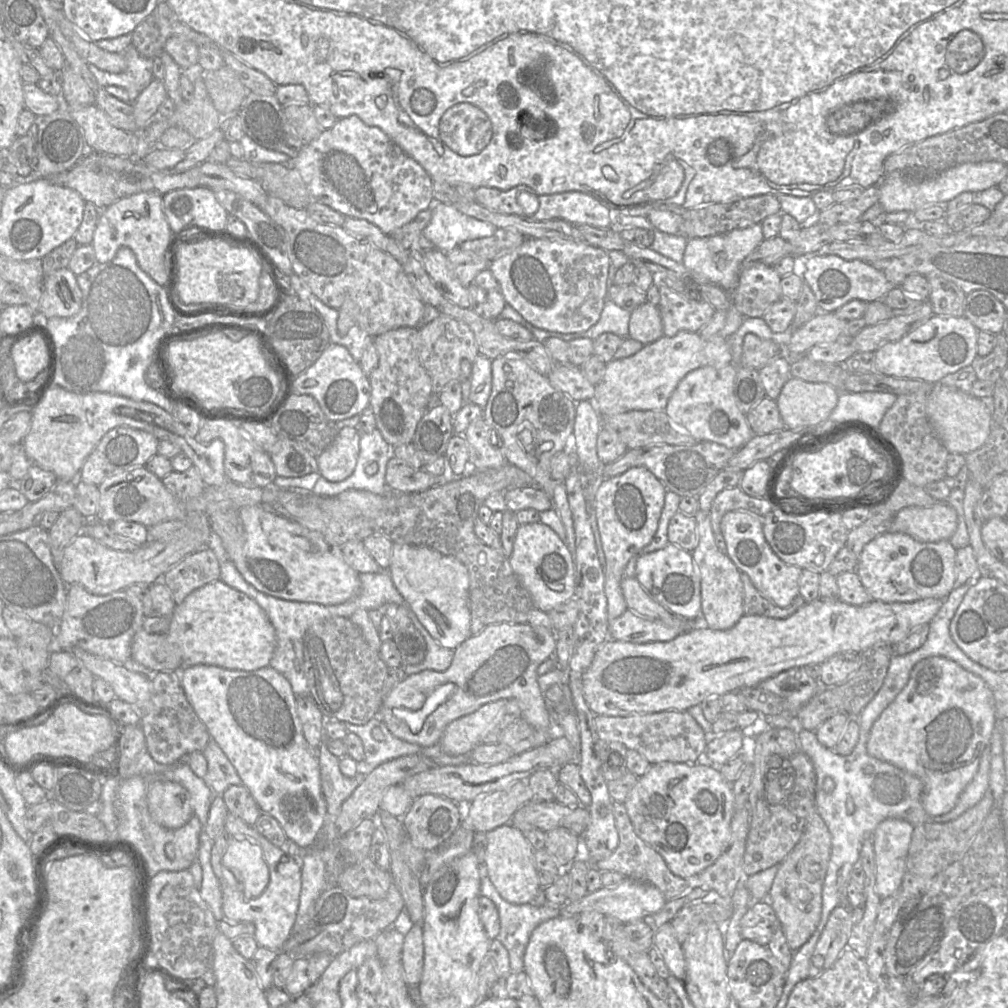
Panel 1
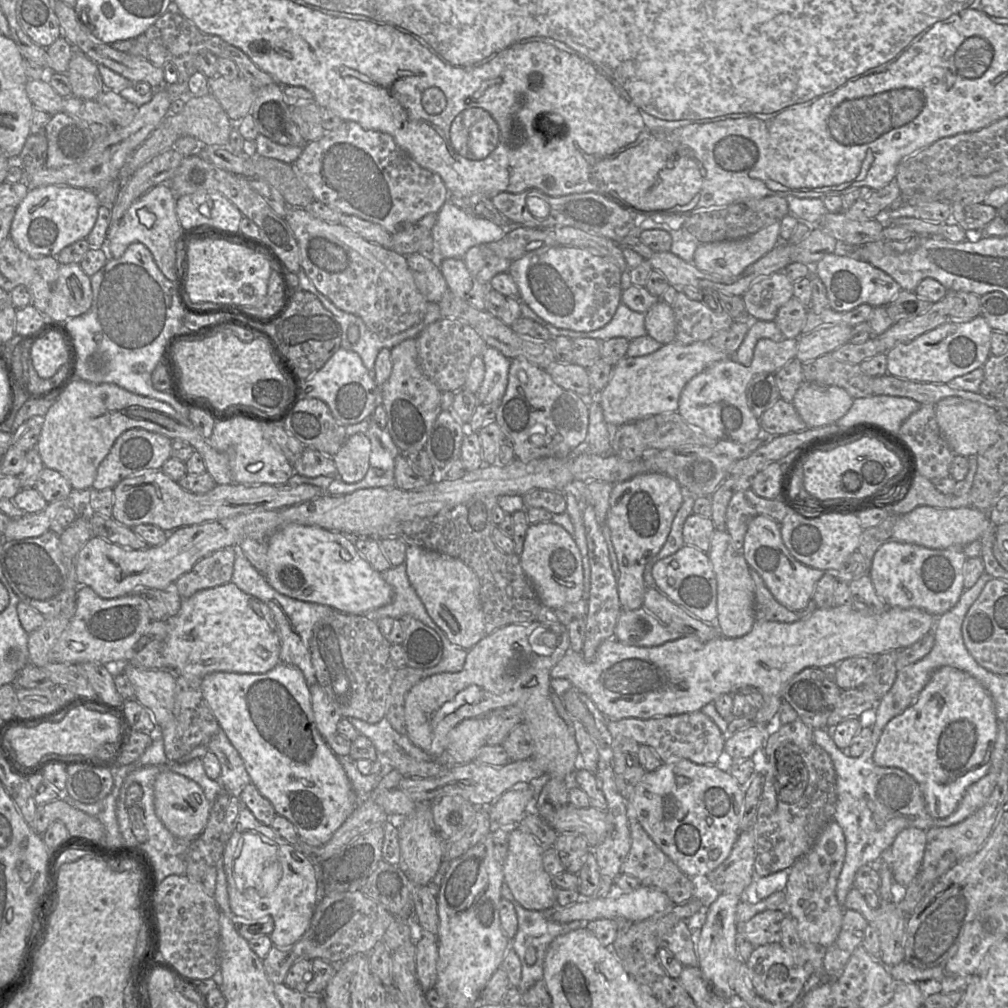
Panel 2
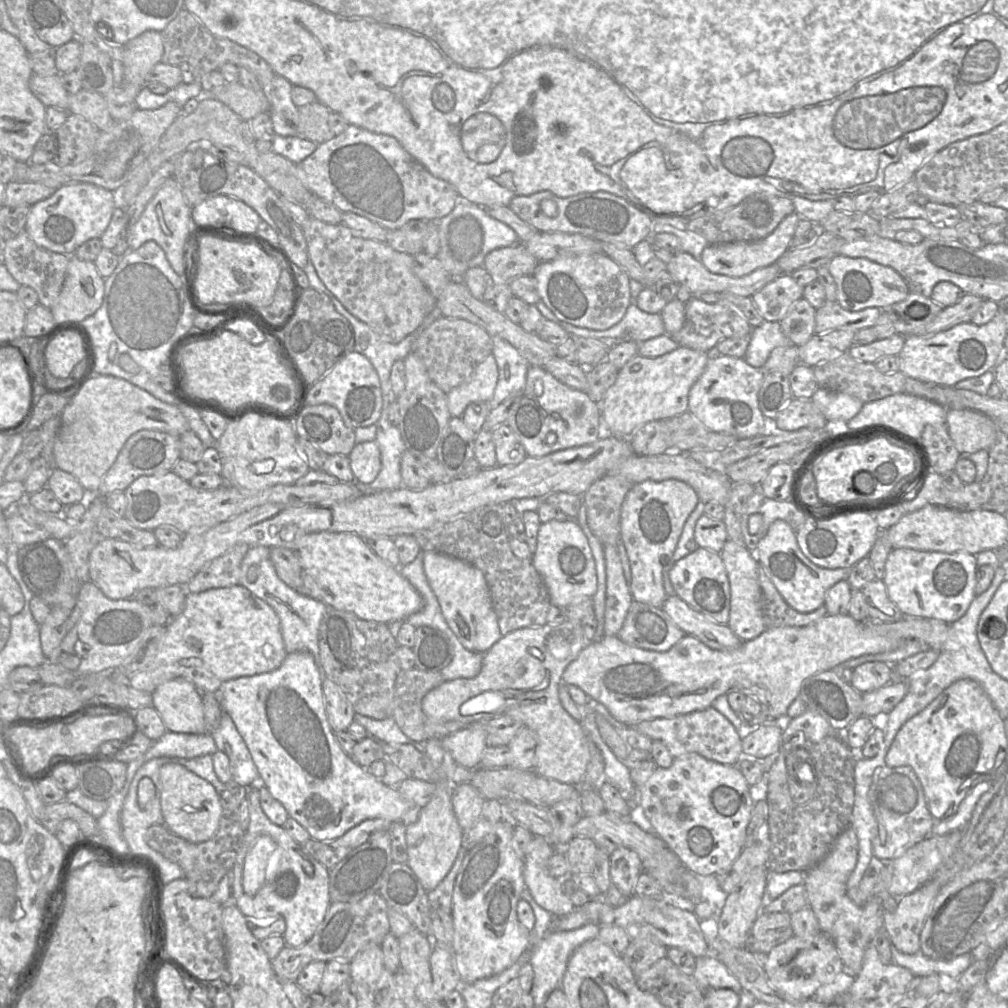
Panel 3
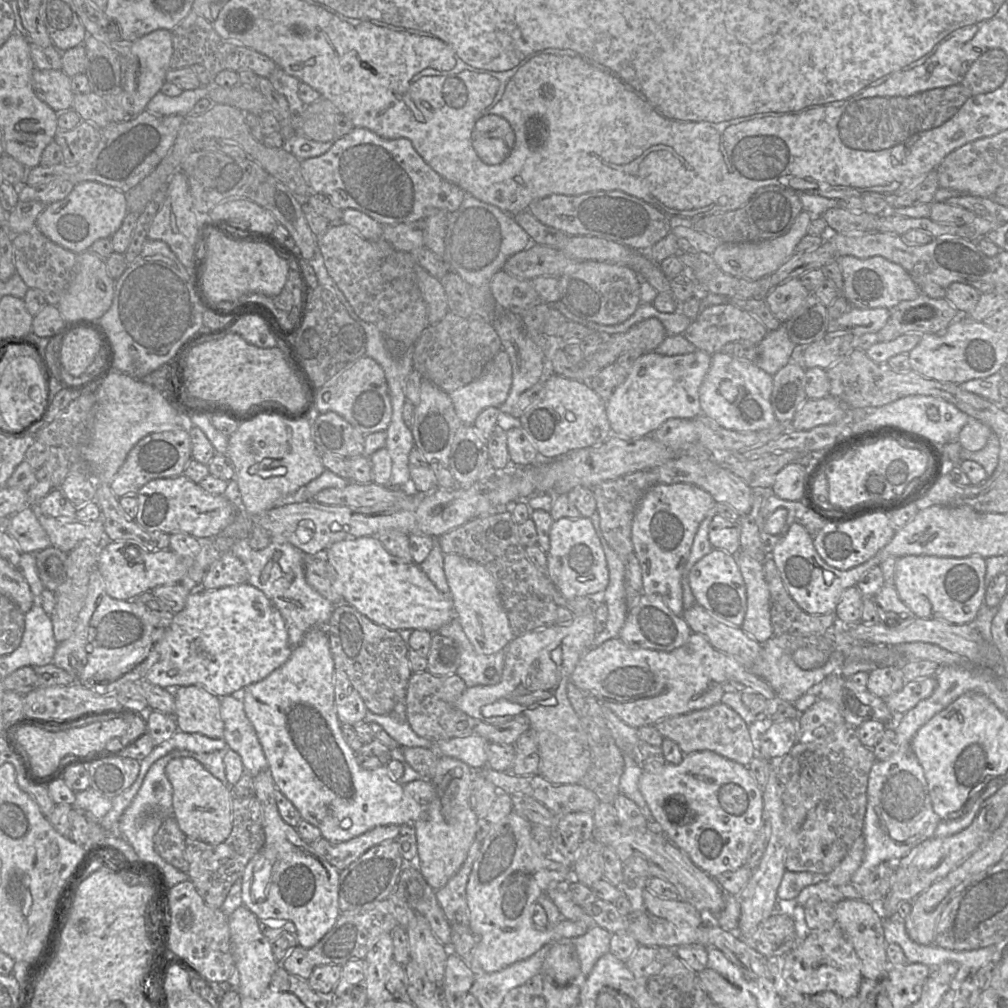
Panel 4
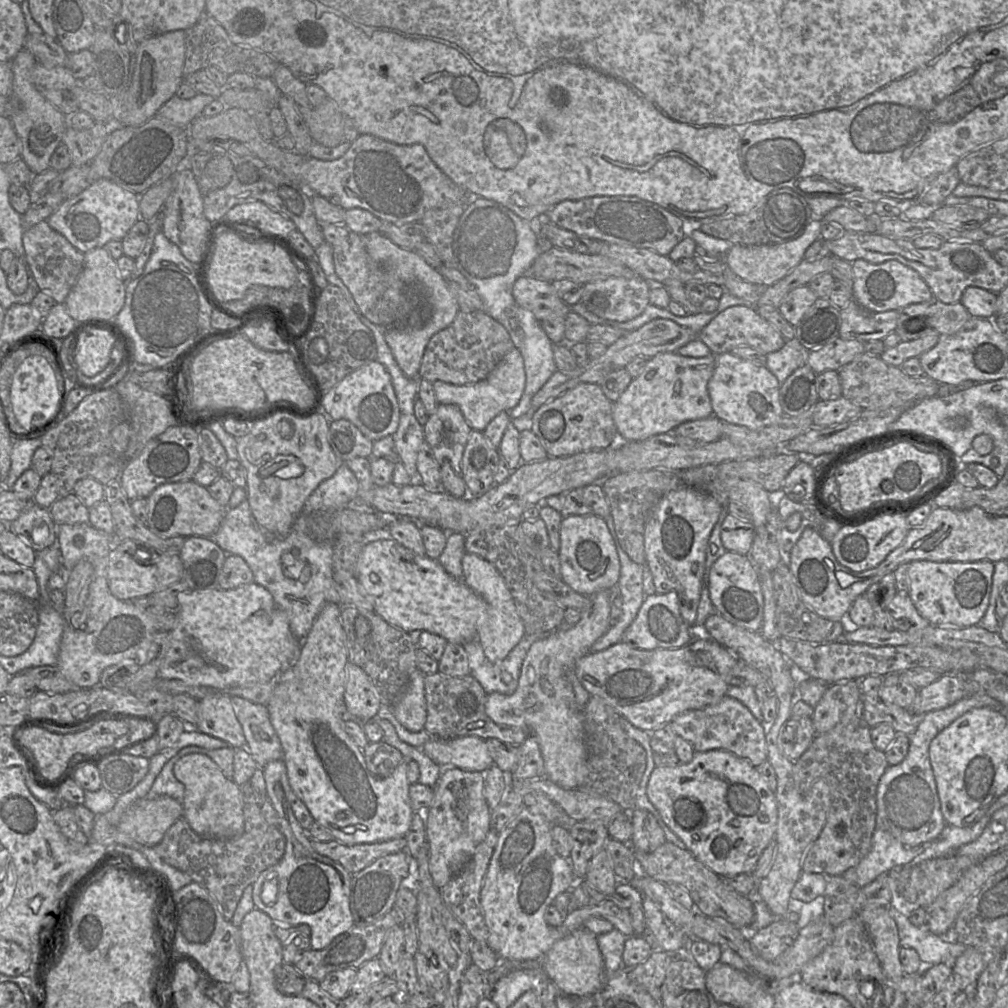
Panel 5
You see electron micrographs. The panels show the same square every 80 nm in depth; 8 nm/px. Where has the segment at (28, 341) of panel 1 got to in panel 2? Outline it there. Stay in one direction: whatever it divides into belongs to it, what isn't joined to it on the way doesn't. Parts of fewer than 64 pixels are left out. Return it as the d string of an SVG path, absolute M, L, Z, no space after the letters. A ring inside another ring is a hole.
M50 331L43 337L31 344L30 350L31 365L37 376L51 378L64 365L66 369L75 360L75 346L69 333L64 331Z

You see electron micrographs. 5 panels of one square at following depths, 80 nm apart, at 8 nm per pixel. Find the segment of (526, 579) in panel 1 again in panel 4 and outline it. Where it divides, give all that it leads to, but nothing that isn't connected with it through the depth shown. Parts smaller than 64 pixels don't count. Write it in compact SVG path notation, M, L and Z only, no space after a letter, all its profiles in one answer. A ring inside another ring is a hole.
M590 517L555 520L549 531L547 575L567 598L601 595L609 583L609 571L600 537Z

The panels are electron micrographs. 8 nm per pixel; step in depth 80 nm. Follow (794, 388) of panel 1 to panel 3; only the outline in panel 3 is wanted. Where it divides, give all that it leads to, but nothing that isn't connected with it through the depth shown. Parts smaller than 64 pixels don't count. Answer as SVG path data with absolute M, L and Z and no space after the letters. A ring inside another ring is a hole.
M819 387L810 400L828 422L849 421L861 410L863 403L854 396Z

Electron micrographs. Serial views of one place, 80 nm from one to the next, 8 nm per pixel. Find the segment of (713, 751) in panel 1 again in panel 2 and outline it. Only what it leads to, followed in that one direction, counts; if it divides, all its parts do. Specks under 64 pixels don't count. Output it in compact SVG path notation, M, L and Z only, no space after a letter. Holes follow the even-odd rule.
M762 726L727 733L724 754L730 759L751 758L758 750L763 750L767 736L768 733Z

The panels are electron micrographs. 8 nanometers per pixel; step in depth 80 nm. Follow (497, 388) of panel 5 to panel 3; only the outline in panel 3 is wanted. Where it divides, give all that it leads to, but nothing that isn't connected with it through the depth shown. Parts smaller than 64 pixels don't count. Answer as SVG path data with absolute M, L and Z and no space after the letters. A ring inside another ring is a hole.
M492 355L480 362L468 380L446 393L447 407L452 417L460 417L473 402L488 402L498 381L498 367Z

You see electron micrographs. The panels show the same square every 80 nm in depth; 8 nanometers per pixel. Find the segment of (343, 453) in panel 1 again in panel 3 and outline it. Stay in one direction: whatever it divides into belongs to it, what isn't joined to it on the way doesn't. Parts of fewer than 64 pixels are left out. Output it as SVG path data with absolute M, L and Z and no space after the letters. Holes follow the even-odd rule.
M375 441L356 443L347 457L356 482L370 483L380 472L380 450Z

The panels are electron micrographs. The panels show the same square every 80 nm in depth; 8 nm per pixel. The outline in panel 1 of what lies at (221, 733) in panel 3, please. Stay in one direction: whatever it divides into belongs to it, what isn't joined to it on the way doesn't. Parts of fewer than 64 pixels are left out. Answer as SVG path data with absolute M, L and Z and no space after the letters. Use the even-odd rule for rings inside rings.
M211 740L202 753L207 761L203 780L214 795L221 795L230 786L242 785L234 766L215 741Z

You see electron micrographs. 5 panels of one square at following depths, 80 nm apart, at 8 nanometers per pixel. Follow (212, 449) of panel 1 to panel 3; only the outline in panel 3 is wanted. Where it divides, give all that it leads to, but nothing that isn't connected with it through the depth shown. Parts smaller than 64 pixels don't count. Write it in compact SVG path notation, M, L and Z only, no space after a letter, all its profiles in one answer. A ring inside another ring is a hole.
M95 375L88 378L82 387L72 393L60 413L61 426L53 445L53 465L72 474L90 495L98 494L101 481L115 462L120 450L130 436L140 430L157 430L181 436L190 430L189 424L176 406L165 403L149 392L125 379L111 375Z

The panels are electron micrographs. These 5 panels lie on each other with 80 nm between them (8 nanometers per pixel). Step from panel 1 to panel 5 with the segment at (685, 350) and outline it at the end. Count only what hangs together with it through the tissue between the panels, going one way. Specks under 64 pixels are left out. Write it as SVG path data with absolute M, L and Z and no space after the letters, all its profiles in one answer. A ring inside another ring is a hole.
M664 352L647 360L642 373L633 378L626 390L613 402L612 416L624 441L642 441L657 434L670 433L683 422L706 419L714 415L708 392L715 355L683 356Z

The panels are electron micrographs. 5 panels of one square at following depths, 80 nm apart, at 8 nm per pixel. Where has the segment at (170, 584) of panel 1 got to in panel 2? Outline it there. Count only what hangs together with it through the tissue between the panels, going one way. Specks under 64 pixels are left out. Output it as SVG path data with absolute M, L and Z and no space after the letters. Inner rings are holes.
M225 548L198 561L174 583L181 598L184 600L201 590L230 583L236 555L236 548Z

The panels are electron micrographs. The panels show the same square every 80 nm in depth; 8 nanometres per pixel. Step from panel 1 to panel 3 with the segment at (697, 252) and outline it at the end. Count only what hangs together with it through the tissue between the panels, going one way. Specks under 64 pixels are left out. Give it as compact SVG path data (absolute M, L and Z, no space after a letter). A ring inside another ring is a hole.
M793 213L783 219L776 229L763 239L751 242L709 244L702 252L700 261L711 272L731 277L745 276L756 269L776 263L789 248L798 222L803 219Z

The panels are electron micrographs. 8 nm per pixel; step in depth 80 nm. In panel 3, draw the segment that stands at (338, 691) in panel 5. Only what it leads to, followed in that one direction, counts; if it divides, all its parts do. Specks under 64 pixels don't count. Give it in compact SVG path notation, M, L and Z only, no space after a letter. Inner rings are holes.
M300 651L288 654L280 667L272 672L249 677L240 677L224 682L214 695L223 713L231 717L239 734L243 738L257 768L260 784L268 790L274 799L284 806L290 818L297 821L308 831L311 839L318 841L331 841L341 837L348 830L368 819L382 818L390 821L391 823L401 821L403 815L409 811L412 804L396 787L384 784L380 778L370 774L366 770L366 767L359 765L352 756L343 751L337 741L336 733L332 730L327 718L322 690L323 679L322 671L315 656L307 651Z

